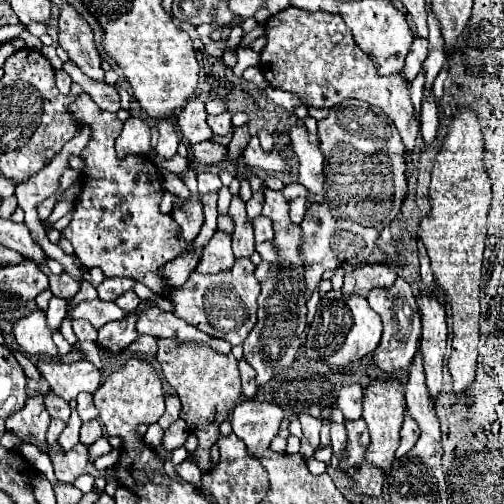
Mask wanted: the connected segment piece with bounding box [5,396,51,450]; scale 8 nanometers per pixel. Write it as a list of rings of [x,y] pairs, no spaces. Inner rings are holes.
[[[29,396],[25,406],[11,418],[7,418],[5,428],[13,430],[23,442],[31,442],[45,450],[45,434],[49,428],[49,420],[51,416],[43,404],[43,396]]]

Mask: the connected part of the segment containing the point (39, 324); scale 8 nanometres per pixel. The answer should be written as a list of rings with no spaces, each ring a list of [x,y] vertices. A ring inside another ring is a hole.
[[[33,310],[21,320],[17,320],[13,334],[19,348],[25,350],[29,356],[57,358],[57,346],[51,340],[51,330],[41,310]]]

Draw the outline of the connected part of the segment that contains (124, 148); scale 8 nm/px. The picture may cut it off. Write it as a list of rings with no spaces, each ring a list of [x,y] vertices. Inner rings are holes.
[[[131,116],[125,120],[123,132],[115,140],[115,152],[119,158],[129,154],[147,154],[151,150],[149,138],[149,124],[137,116]]]

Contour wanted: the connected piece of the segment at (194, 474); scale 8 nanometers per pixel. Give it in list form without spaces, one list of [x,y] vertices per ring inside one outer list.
[[[189,460],[181,462],[179,466],[175,466],[175,472],[177,472],[183,480],[187,480],[189,484],[193,484],[193,486],[197,486],[197,488],[199,488],[202,472],[199,470],[199,466],[197,466],[195,462],[189,462]]]

